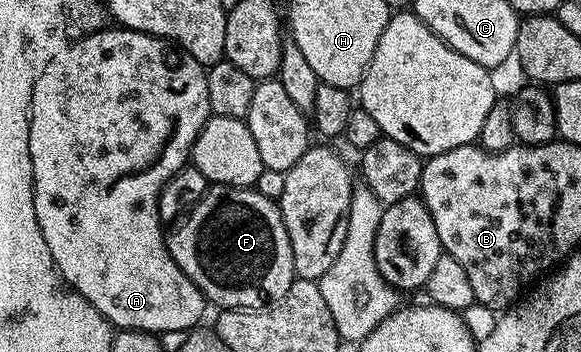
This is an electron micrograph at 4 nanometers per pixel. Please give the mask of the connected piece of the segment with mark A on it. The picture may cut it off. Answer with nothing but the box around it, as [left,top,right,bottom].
[32,27,212,335]

